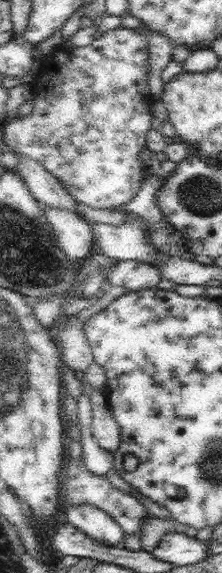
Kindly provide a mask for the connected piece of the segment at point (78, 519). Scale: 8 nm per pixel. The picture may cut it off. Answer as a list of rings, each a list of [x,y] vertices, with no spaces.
[[[73,505],[67,509],[69,522],[95,540],[109,545],[124,545],[127,533],[105,509],[97,505]]]

